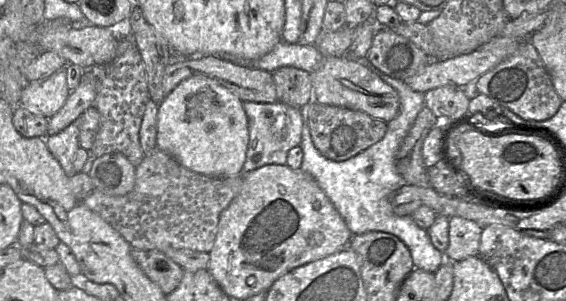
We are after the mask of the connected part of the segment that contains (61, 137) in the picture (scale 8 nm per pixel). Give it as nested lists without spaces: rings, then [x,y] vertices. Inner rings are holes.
[[[80,117],[61,132],[54,135],[48,135],[45,138],[49,151],[60,163],[69,178],[76,174],[73,167],[73,161],[76,151],[80,147],[78,142],[79,127]]]

